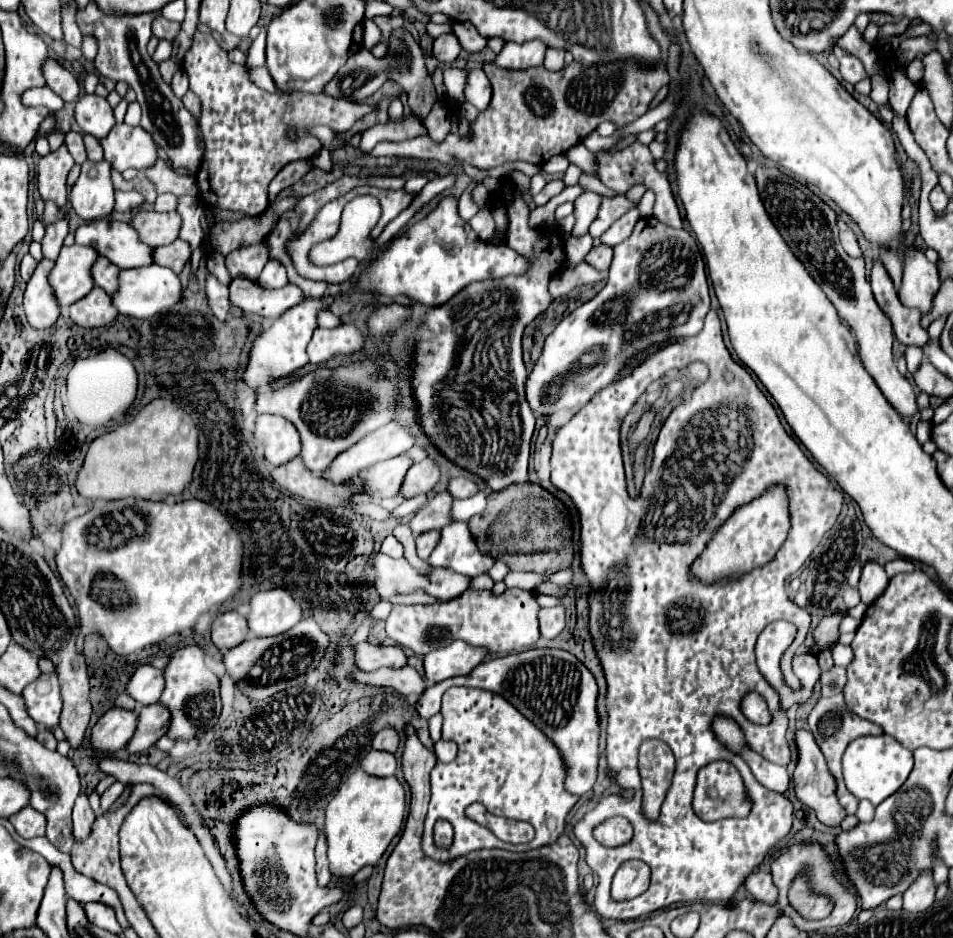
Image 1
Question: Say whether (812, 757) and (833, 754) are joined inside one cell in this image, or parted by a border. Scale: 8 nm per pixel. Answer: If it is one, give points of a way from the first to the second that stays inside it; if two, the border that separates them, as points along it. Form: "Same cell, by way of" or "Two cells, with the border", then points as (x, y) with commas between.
Two cells, with the border (806, 726), (813, 734), (819, 749), (823, 752), (828, 770), (835, 778), (836, 796), (846, 814)

